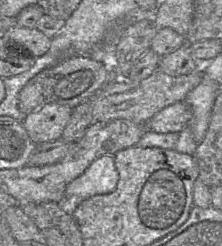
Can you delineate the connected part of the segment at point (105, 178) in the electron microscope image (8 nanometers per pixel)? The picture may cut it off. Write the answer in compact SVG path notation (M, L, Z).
M112 155L100 156L67 185L62 204L71 209L85 199L112 192L117 182L118 172L114 157Z

